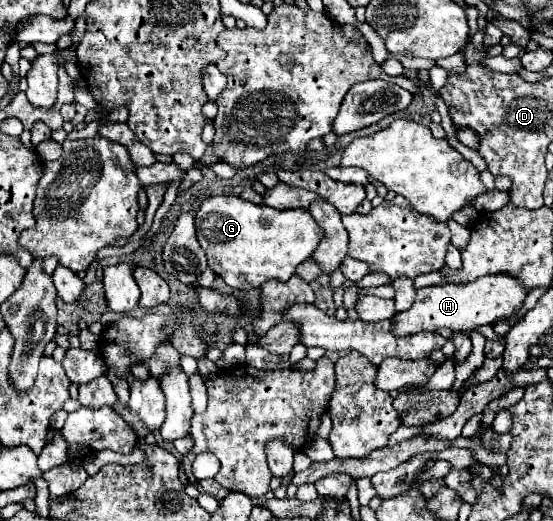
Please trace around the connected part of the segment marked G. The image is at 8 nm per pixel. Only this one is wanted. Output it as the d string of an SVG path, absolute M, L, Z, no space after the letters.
M208 197L200 203L194 217L196 237L208 257L208 267L234 289L250 291L276 279L288 281L296 265L306 261L322 239L322 229L304 209L278 211L266 205L254 205L240 197Z

